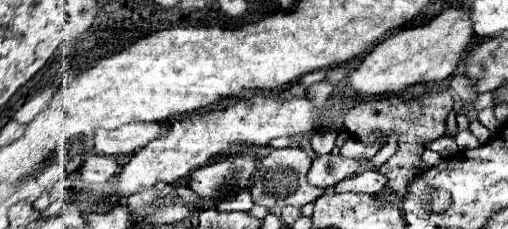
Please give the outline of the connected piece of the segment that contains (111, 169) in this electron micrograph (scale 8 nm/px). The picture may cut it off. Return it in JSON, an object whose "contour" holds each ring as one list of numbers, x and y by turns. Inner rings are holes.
{"contour":[[90,154,86,162,82,164,82,168,78,170,78,174,88,184,102,184,102,182,112,180,116,176,116,170,118,170,116,158,104,158,100,154]]}

